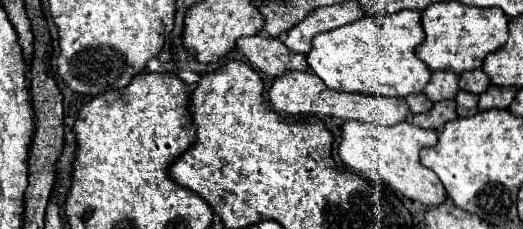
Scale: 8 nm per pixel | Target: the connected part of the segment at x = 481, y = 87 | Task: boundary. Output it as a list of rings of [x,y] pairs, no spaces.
[[[474,69],[474,71],[466,71],[460,75],[460,89],[468,91],[468,93],[484,93],[490,85],[490,79],[482,73],[482,69]]]

